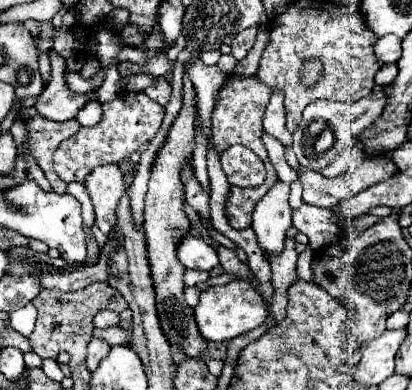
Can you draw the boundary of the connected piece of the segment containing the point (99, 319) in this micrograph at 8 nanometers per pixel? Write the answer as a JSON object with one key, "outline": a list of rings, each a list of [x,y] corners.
{"outline":[[[100,311],[93,319],[95,327],[111,327],[111,325],[117,325],[119,321],[121,321],[121,317],[112,311]]]}

